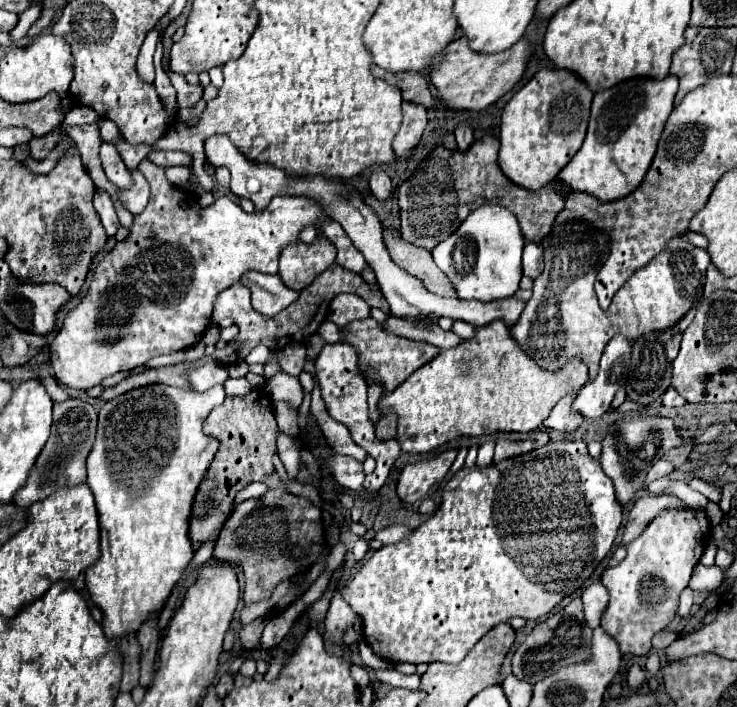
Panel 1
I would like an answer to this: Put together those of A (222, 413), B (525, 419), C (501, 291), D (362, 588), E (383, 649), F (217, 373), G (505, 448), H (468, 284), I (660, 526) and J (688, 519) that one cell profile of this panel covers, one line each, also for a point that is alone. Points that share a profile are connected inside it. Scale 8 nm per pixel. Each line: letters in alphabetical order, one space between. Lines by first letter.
A
B
C H
D E
F
G
I J

